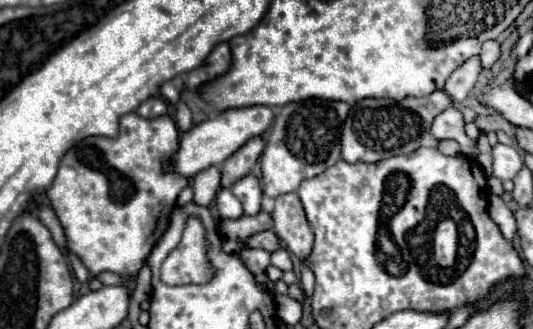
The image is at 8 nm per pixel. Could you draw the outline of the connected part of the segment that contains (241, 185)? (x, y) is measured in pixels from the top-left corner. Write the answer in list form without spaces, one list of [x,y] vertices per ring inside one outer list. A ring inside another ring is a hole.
[[[252,172],[246,174],[246,176],[242,176],[240,180],[236,180],[230,190],[242,202],[246,216],[254,216],[254,214],[260,212],[262,188],[260,188],[260,180]]]

